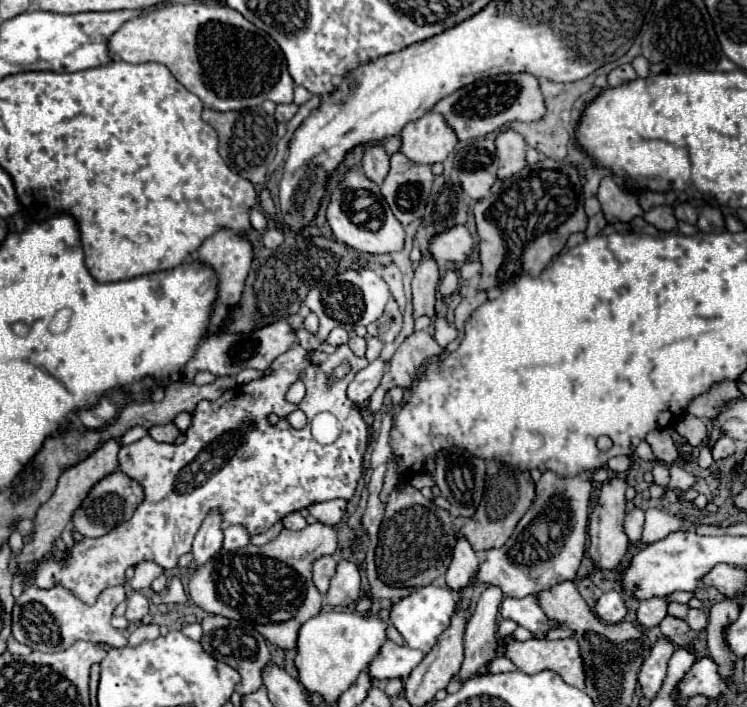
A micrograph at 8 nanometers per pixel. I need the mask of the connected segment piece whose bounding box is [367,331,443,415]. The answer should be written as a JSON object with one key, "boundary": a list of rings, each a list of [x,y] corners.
{"boundary":[[[427,331],[411,333],[405,339],[405,343],[391,357],[389,369],[385,371],[375,395],[371,395],[367,411],[371,415],[377,413],[375,403],[383,401],[381,391],[387,393],[391,387],[409,389],[413,385],[413,381],[419,377],[419,371],[425,365],[425,361],[433,359],[433,357],[439,357],[439,355],[443,355],[443,349],[437,345],[437,341]]]}

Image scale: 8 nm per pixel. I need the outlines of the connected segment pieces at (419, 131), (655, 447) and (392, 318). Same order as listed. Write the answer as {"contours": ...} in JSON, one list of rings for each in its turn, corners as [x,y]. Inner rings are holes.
{"contours":[[[[427,113],[411,121],[401,131],[401,153],[417,165],[433,165],[445,161],[453,151],[457,137],[439,113]]],[[[671,429],[649,431],[645,441],[651,445],[651,451],[659,461],[673,463],[675,459],[679,459],[679,453],[677,453],[677,449],[673,445],[673,439],[671,439]]],[[[389,299],[387,307],[385,307],[385,313],[367,327],[367,333],[371,337],[377,337],[381,339],[383,343],[391,343],[399,331],[401,331],[401,325],[403,325],[403,319],[401,319],[401,313],[399,313],[399,307],[395,303],[395,299]]]]}

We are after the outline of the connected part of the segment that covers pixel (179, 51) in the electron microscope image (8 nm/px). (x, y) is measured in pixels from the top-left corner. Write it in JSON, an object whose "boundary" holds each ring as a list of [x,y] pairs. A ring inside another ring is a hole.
{"boundary":[[[171,3],[169,7],[149,11],[127,21],[117,33],[109,37],[109,49],[113,55],[127,63],[147,63],[157,61],[165,65],[175,79],[197,95],[207,107],[215,111],[235,111],[261,105],[263,101],[291,103],[293,101],[293,79],[287,71],[285,57],[273,37],[253,23],[249,23],[241,13],[221,7],[221,5],[201,5],[201,3]]]}

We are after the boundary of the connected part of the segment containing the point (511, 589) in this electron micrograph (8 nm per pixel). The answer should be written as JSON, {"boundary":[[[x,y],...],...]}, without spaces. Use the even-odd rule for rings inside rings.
{"boundary":[[[547,469],[537,481],[537,497],[517,523],[515,533],[503,547],[485,553],[485,561],[479,565],[477,583],[495,585],[507,597],[525,597],[529,593],[551,589],[561,581],[575,579],[585,555],[589,495],[589,477],[557,477],[557,473]]]}

